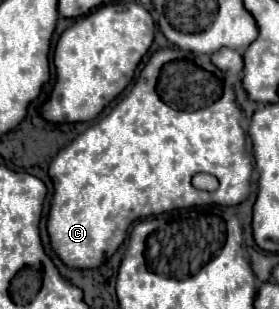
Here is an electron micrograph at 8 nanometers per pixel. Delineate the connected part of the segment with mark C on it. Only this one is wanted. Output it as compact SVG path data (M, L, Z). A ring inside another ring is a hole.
M170 48L152 54L148 64L142 68L138 82L112 108L112 112L100 118L96 124L92 124L78 138L74 138L50 162L48 176L52 178L54 184L54 196L46 228L54 254L68 268L92 270L110 260L110 256L124 242L128 226L140 218L158 216L186 206L200 206L200 204L236 206L238 202L242 202L242 198L248 194L252 156L246 152L244 130L240 128L240 116L242 112L234 102L232 86L214 76L210 70L202 68L196 62L194 54ZM198 172L216 176L220 182L218 190L216 192L194 190L190 178Z

